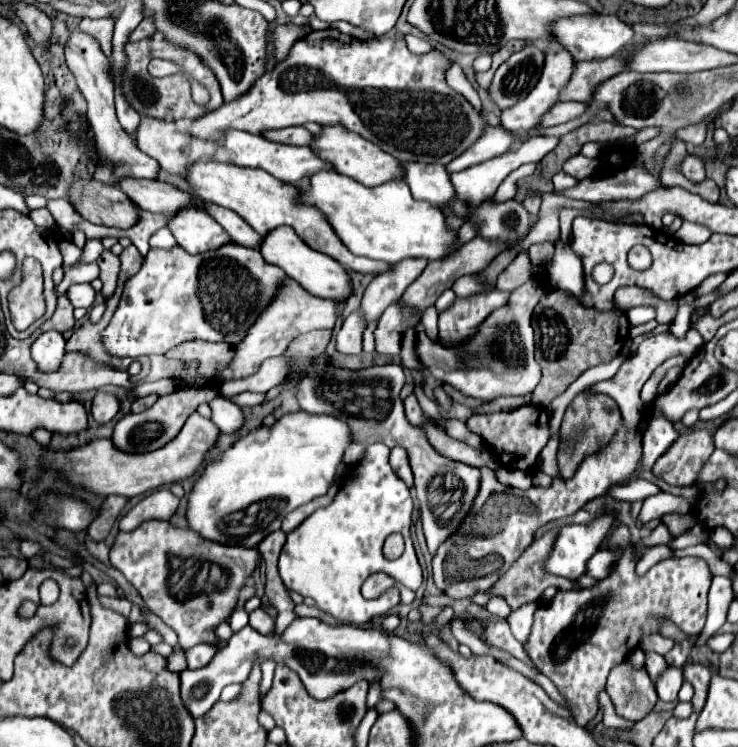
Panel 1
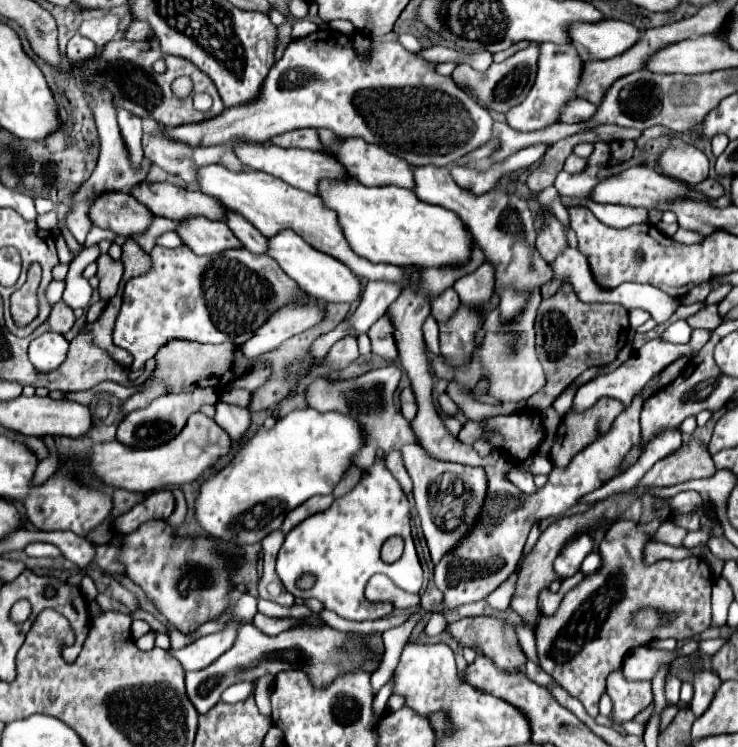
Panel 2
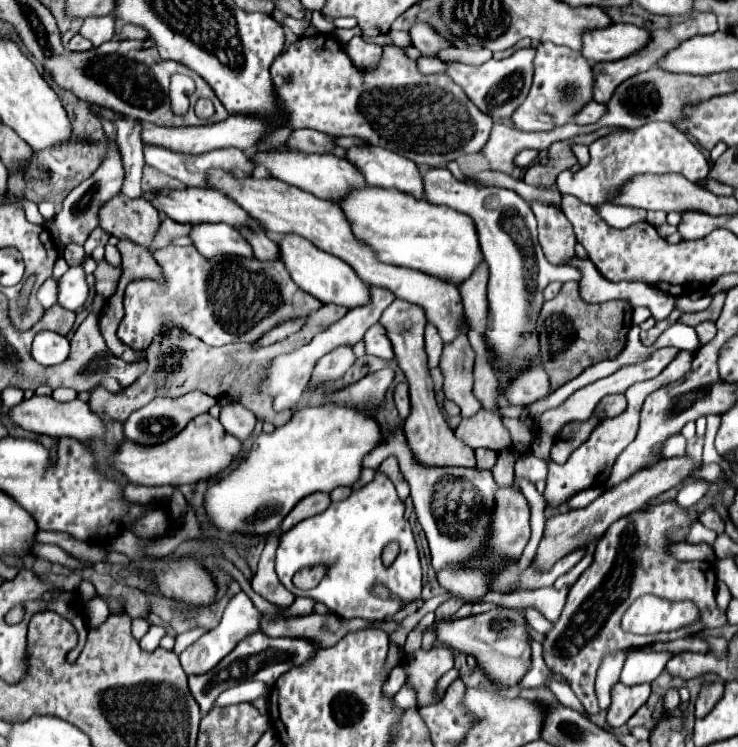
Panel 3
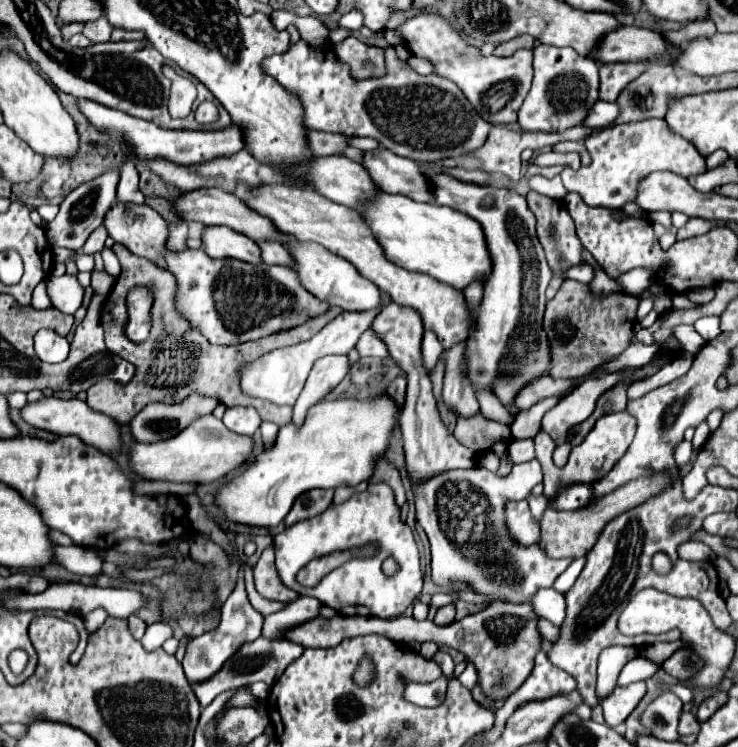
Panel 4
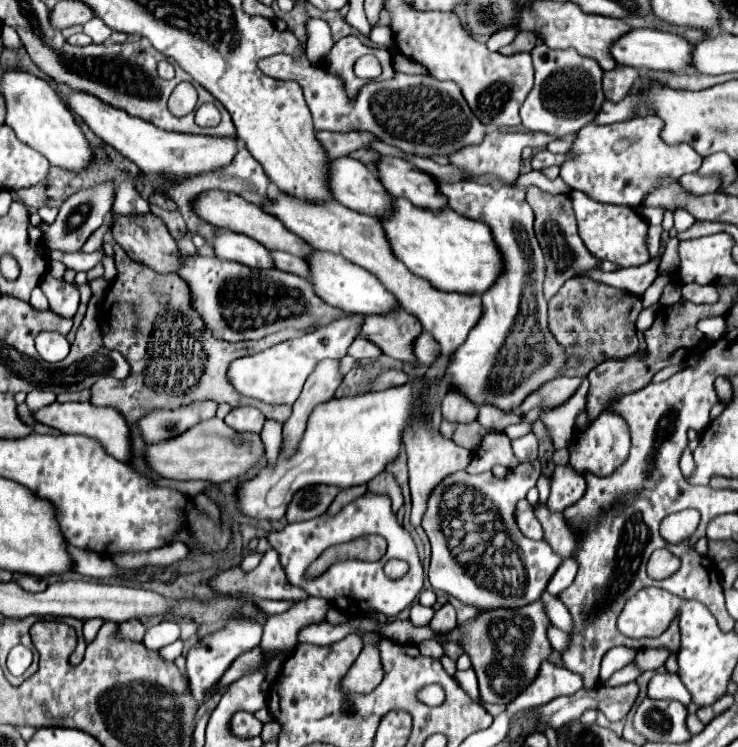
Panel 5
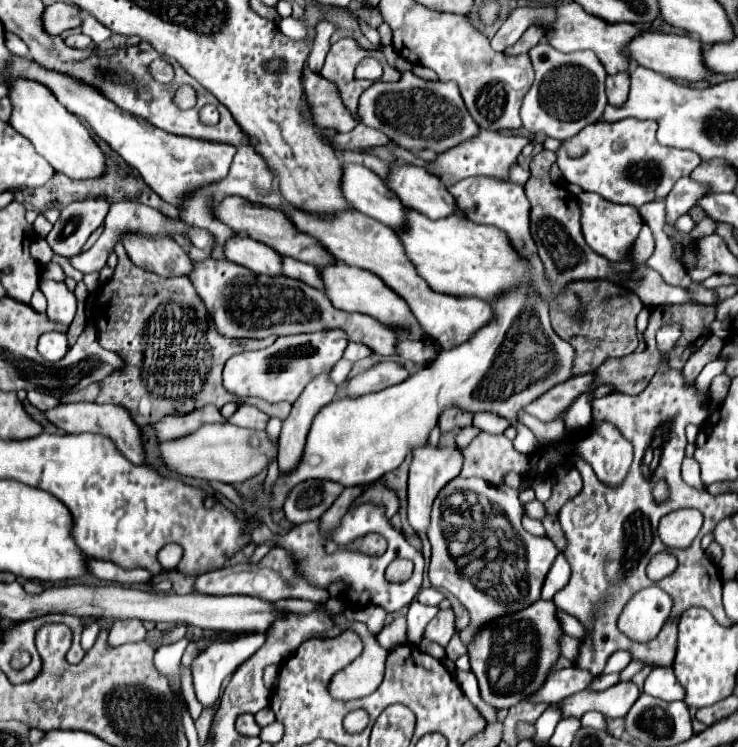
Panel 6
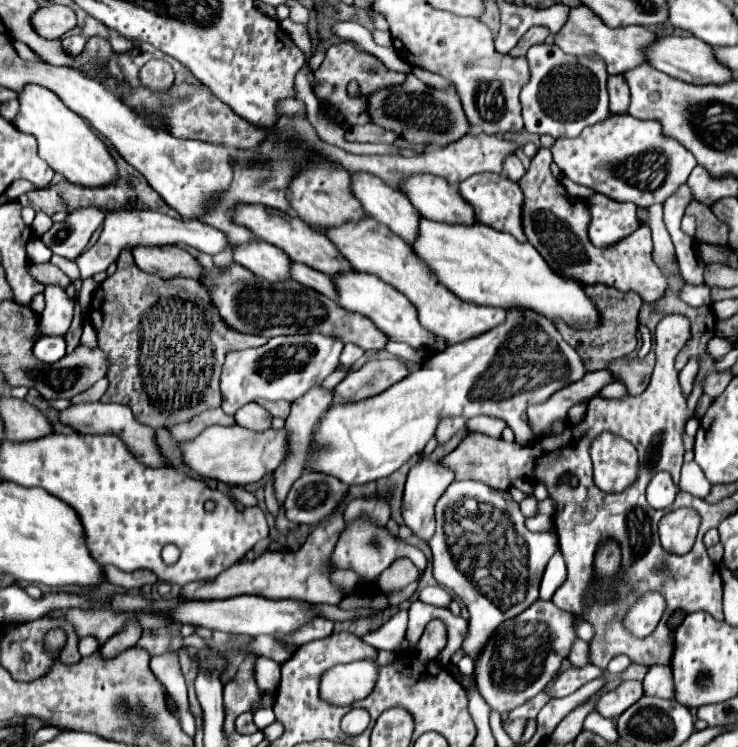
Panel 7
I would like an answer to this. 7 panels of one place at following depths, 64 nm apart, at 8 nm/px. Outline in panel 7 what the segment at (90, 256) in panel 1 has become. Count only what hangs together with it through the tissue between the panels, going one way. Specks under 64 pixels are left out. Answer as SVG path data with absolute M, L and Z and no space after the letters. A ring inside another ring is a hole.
M56 284L46 286L44 296L46 296L46 308L40 314L42 334L46 336L66 334L72 322L72 314L74 314L74 300L68 298L66 290Z

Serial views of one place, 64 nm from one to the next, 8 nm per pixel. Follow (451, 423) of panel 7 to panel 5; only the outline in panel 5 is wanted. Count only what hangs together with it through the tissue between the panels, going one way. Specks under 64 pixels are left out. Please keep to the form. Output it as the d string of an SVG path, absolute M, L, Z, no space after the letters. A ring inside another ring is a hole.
M448 390L444 400L442 400L442 416L448 422L456 422L456 424L468 424L472 420L476 420L478 408L476 404L472 404L464 394L460 394L458 390Z

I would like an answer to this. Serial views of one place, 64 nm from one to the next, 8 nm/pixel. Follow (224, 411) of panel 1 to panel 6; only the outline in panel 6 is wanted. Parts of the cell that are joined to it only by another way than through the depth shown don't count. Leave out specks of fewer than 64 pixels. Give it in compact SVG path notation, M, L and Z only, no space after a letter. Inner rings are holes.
M238 406L238 410L228 418L230 424L234 426L240 426L240 428L250 428L250 430L264 430L266 428L266 422L268 422L268 416L258 410L256 406Z

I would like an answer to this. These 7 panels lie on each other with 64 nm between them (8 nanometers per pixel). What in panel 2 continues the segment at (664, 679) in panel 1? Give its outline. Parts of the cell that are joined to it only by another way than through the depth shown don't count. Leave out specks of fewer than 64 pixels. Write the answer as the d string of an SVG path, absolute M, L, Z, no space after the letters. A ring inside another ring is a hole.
M670 676L666 678L666 686L664 686L664 696L668 704L678 704L678 692L680 692L680 678L678 676Z

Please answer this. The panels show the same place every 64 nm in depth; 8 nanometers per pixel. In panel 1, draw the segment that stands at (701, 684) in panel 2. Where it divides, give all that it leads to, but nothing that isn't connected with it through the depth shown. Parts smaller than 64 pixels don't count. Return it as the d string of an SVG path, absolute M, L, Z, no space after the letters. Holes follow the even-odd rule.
M686 664L684 666L684 678L694 686L694 710L696 714L700 712L700 708L704 708L704 700L708 694L708 678L710 678L710 670L702 664Z

